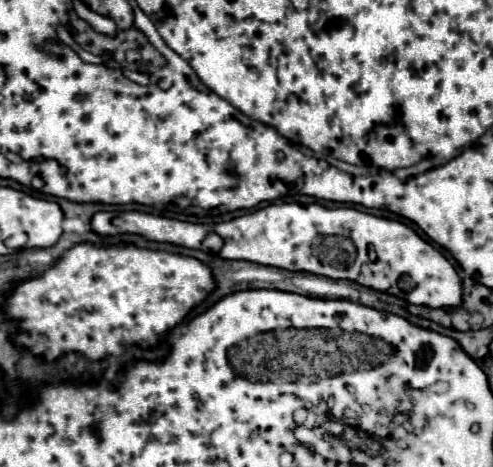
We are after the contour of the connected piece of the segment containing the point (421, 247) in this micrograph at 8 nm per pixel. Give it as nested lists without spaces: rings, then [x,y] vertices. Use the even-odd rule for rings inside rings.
[[[269,204],[255,212],[243,214],[232,220],[212,226],[181,222],[165,216],[155,216],[147,212],[125,212],[125,226],[113,226],[111,212],[95,212],[91,218],[91,228],[97,234],[143,234],[155,242],[171,242],[185,248],[201,248],[201,242],[209,232],[219,234],[225,244],[221,248],[221,258],[227,260],[249,260],[265,266],[275,266],[283,270],[303,270],[327,278],[353,280],[361,286],[369,286],[387,294],[405,298],[411,304],[423,304],[429,308],[459,306],[461,304],[461,280],[449,260],[425,242],[413,228],[399,220],[387,220],[373,214],[359,212],[355,208],[325,208],[321,204]],[[317,236],[343,236],[353,240],[357,248],[357,258],[349,266],[337,266],[333,260],[321,260],[313,254],[313,240]]]

